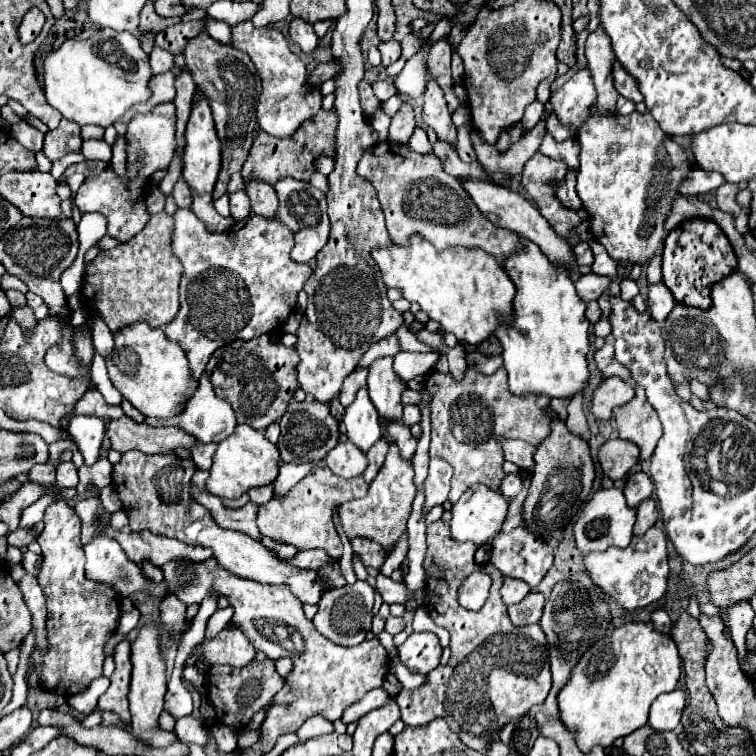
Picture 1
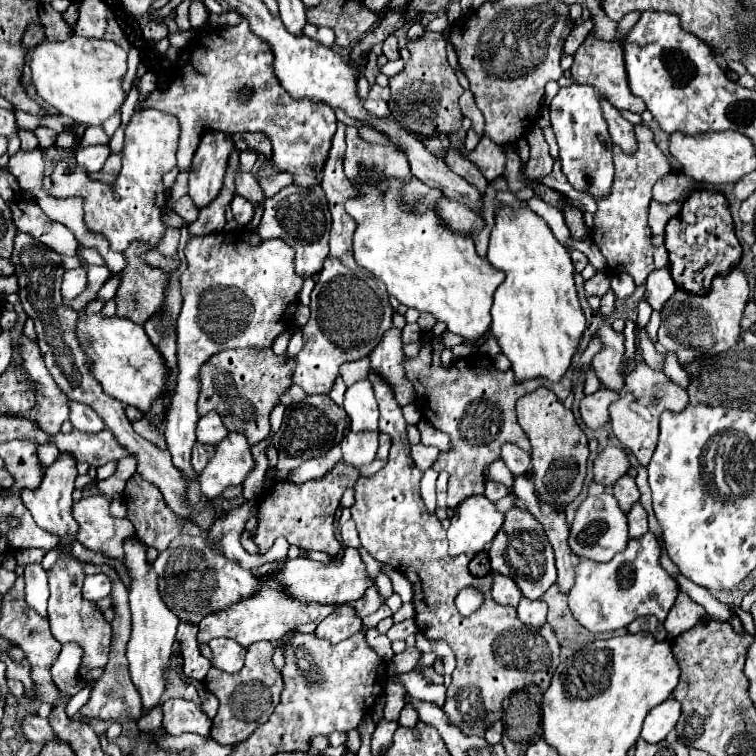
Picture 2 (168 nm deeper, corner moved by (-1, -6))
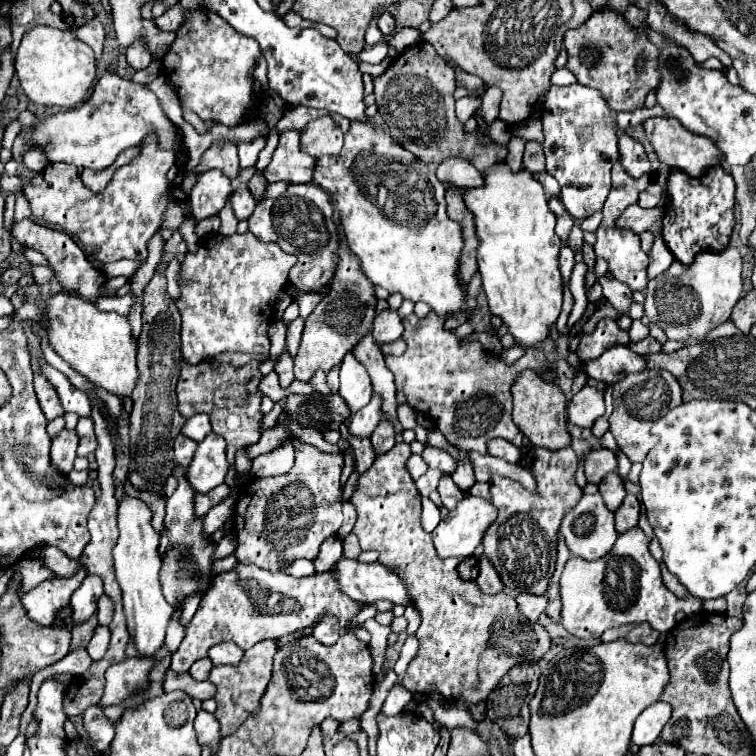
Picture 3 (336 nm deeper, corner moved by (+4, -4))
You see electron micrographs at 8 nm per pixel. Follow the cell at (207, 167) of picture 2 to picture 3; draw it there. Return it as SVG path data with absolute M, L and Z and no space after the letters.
M218 169L202 173L190 193L192 215L198 221L218 215L220 209L226 205L230 193L232 193L232 181L224 177L224 173L220 173Z

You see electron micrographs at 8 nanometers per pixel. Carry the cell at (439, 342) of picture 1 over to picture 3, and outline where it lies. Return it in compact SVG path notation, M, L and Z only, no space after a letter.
M396 339L396 341L392 341L392 343L380 345L380 349L382 349L384 355L400 355L400 353L406 349L406 343L404 343L402 339Z

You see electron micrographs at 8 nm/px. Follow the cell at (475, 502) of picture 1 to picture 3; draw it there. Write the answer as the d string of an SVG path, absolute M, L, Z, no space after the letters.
M468 495L468 497L464 497L464 501L460 501L460 505L456 505L456 509L452 509L442 521L440 521L440 525L432 531L432 543L434 543L434 547L436 547L436 553L442 557L442 559L446 559L446 557L460 557L460 559L464 559L460 565L458 565L458 575L466 581L466 579L476 579L478 577L478 567L476 567L476 557L472 557L474 555L474 551L476 551L476 547L482 543L482 535L484 535L484 531L494 523L494 519L496 519L496 507L490 503L490 501L486 501L486 499L482 499L482 497L472 497L472 495Z

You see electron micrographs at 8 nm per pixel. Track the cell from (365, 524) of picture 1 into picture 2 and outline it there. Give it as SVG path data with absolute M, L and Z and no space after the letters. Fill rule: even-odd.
M369 373L369 381L375 387L375 397L381 411L379 431L391 437L391 453L387 465L377 475L371 479L361 477L357 481L351 517L357 525L361 547L365 547L377 561L401 569L413 583L413 605L417 609L415 621L419 629L427 637L445 639L455 651L457 669L453 671L453 681L447 687L443 707L445 715L455 727L461 727L463 735L483 737L485 731L503 717L503 701L509 699L513 691L523 691L529 685L537 685L543 693L549 687L553 671L559 667L559 641L549 625L539 629L533 627L531 633L531 629L517 619L517 611L513 607L503 607L493 601L491 581L495 573L487 575L487 599L483 605L471 617L459 615L453 605L457 591L473 585L485 593L485 577L473 577L469 573L469 559L465 555L447 555L446 530L435 515L427 515L419 495L419 479L423 473L417 471L409 457L409 441L405 431L407 423L401 407L381 377ZM421 591L431 599L421 599Z

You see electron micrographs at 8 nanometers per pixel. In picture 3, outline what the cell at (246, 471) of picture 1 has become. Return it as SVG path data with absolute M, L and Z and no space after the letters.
M208 433L192 457L192 463L186 469L186 479L196 493L208 493L220 483L224 483L230 463L226 461L226 441Z

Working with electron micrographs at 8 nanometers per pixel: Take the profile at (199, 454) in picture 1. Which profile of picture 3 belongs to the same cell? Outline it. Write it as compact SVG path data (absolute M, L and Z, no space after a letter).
M180 433L174 441L174 461L186 469L186 465L190 465L190 461L192 461L196 445L198 445L196 441L192 441Z

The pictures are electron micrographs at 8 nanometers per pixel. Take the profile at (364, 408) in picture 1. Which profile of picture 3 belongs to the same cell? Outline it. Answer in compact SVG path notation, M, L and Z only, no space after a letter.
M348 353L348 357L344 357L340 365L340 391L338 393L344 397L352 413L362 409L370 401L370 395L372 395L370 377L364 365L360 365L360 361L352 357L352 353Z

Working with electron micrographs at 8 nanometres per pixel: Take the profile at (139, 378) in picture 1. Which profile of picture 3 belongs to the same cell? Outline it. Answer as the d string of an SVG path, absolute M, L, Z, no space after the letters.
M66 291L46 301L46 335L50 347L78 373L118 397L128 397L136 385L136 341L130 337L128 319L100 311L92 301Z

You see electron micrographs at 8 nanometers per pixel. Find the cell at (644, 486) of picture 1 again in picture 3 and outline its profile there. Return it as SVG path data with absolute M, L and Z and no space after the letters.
M616 471L608 473L604 477L604 481L598 485L598 489L600 489L600 495L604 497L604 503L610 511L616 511L622 505L626 489L624 489L624 481L620 479L620 475Z

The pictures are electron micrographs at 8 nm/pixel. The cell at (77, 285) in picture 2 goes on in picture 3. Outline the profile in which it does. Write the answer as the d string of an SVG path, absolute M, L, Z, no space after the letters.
M30 265L30 271L32 271L32 275L34 275L34 279L38 281L38 285L46 285L46 283L50 283L54 277L54 273L52 273L52 269L48 269L48 267L42 267L42 265Z

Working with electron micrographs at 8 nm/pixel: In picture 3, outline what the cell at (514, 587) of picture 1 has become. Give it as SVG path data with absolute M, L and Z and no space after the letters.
M480 555L478 557L478 579L476 579L476 585L482 589L482 593L498 593L504 589L496 569L492 567L492 563L488 561L488 557Z

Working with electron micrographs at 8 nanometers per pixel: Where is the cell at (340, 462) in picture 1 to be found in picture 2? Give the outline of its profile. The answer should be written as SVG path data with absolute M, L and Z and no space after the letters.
M349 433L341 441L343 461L351 467L369 465L375 459L377 451L377 437L379 433Z

